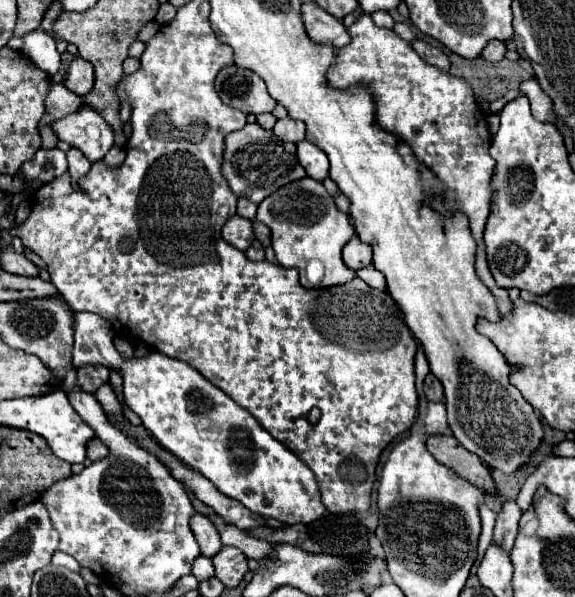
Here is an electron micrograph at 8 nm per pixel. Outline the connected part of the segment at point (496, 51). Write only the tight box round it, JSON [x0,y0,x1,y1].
[482,41,506,63]

